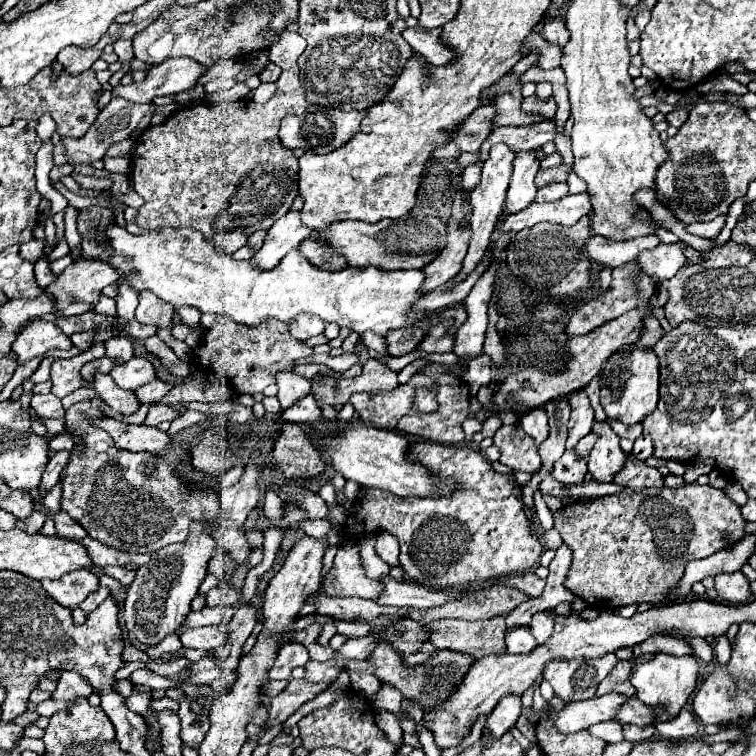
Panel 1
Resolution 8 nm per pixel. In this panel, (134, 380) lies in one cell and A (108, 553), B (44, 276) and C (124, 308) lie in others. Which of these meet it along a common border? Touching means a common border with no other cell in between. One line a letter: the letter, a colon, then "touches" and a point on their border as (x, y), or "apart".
A: apart
B: apart
C: apart

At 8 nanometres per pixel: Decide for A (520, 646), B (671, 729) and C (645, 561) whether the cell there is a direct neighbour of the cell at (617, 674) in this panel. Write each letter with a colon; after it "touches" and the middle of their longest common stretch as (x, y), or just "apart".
A: apart
B: apart
C: apart

